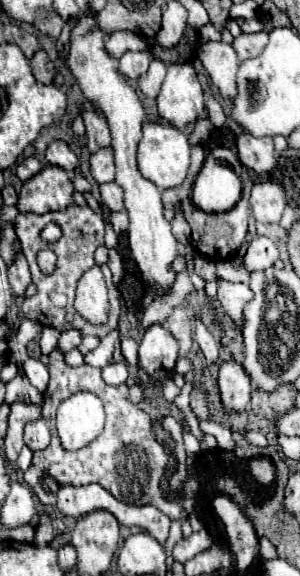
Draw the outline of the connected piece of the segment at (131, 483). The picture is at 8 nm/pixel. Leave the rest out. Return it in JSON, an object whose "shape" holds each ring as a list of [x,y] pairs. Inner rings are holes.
{"shape":[[[54,350],[50,354],[50,382],[48,382],[48,388],[44,392],[42,418],[50,424],[52,442],[46,450],[34,452],[34,462],[32,462],[30,470],[24,472],[24,482],[32,488],[32,492],[36,494],[40,503],[55,505],[57,502],[57,493],[44,492],[40,482],[38,482],[38,476],[46,472],[60,486],[66,486],[66,484],[86,486],[86,484],[96,482],[102,488],[106,488],[114,498],[120,498],[122,502],[132,502],[132,506],[152,504],[160,512],[164,512],[170,520],[184,520],[186,518],[186,512],[180,504],[170,504],[162,496],[160,478],[166,472],[168,456],[166,456],[164,448],[154,438],[150,416],[144,410],[136,408],[136,404],[132,404],[128,400],[128,386],[126,384],[120,384],[120,386],[106,384],[100,376],[100,368],[92,368],[88,364],[82,364],[78,368],[66,366],[60,350]],[[78,390],[86,390],[86,392],[92,392],[98,398],[102,398],[104,412],[106,412],[106,426],[104,426],[102,434],[96,440],[92,440],[88,446],[84,446],[80,450],[64,450],[60,444],[60,438],[54,430],[56,408],[62,400],[70,398]]]}

